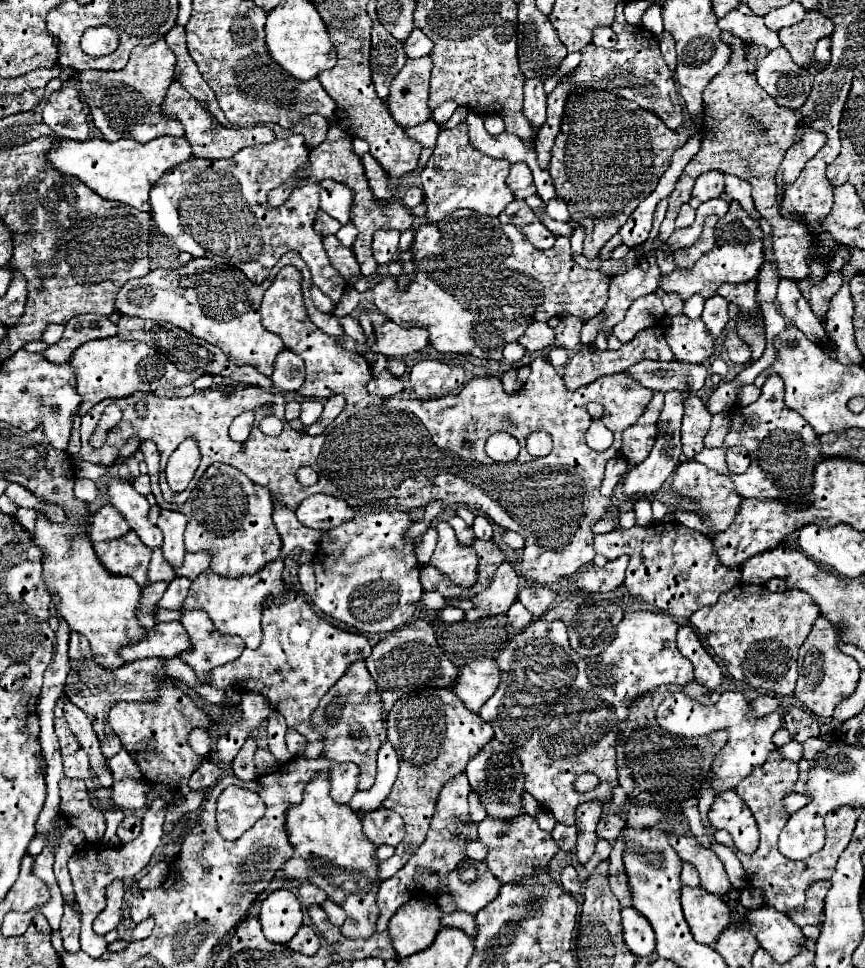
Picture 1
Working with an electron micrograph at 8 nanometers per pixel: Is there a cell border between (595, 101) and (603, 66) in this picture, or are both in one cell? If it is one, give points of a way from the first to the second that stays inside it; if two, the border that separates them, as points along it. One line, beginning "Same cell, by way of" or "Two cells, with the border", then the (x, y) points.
Two cells, with the border (562, 123), (568, 95), (579, 88), (593, 87), (600, 91), (607, 91), (617, 96), (622, 96), (624, 99), (632, 100), (636, 103)

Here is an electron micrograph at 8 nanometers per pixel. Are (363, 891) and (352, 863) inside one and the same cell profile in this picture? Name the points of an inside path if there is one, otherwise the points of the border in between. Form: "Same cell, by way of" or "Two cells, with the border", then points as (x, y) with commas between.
Same cell, by way of (359, 876)

